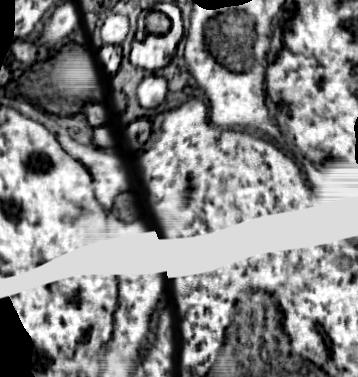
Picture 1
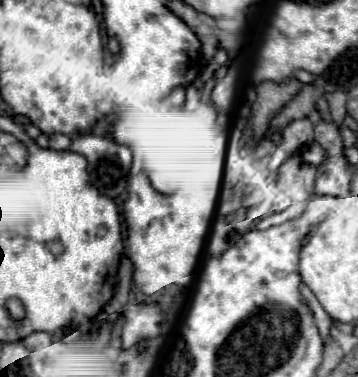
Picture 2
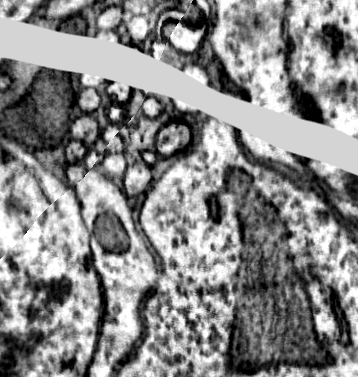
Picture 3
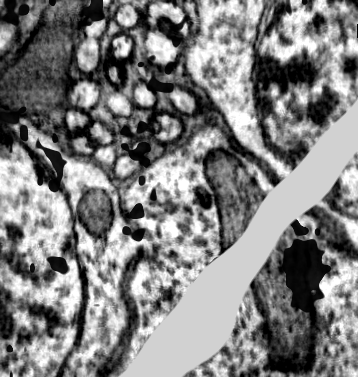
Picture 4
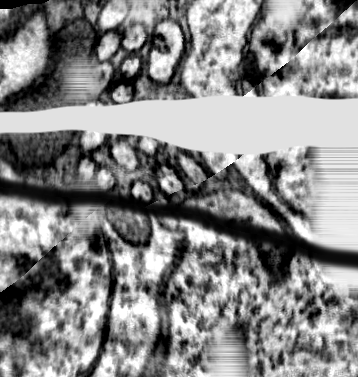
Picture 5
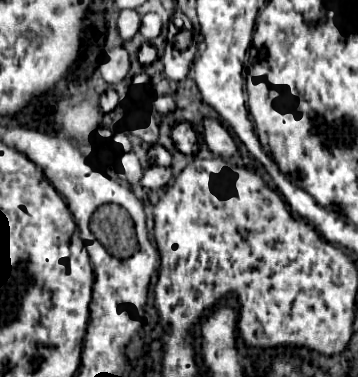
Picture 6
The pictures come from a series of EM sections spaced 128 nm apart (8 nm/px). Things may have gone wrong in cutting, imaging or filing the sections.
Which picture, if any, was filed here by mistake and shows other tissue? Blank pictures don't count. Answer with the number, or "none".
2

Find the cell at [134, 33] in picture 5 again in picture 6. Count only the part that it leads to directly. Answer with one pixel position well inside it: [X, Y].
[151, 25]

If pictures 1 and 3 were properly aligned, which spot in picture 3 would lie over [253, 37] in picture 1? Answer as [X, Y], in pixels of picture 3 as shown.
[283, 13]

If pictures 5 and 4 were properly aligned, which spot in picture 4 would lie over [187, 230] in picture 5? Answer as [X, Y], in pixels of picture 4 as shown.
[152, 222]

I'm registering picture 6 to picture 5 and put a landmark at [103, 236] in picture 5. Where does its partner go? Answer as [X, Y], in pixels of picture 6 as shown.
[89, 252]

